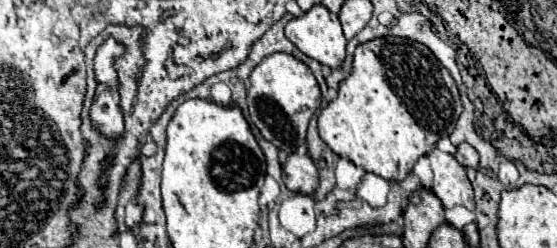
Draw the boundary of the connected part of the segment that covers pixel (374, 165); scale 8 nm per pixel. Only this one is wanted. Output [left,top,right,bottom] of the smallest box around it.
[318,36,462,180]

